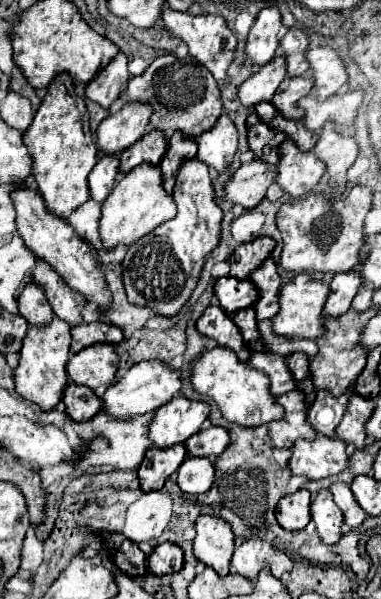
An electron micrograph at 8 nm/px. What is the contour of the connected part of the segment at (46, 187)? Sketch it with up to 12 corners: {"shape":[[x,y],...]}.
{"shape":[[68,73],[48,85],[24,143],[46,207],[90,199],[98,147]]}

